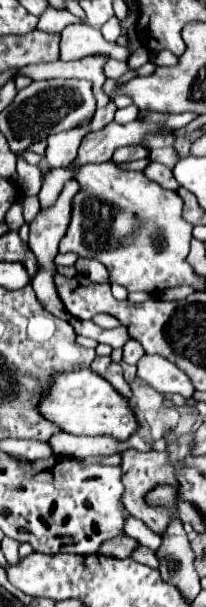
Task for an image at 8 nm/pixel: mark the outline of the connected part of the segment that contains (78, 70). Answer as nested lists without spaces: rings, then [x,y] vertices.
[[[105,54],[85,56],[81,60],[73,62],[53,62],[53,64],[41,64],[41,66],[27,66],[17,72],[17,76],[29,76],[31,80],[47,80],[47,78],[85,78],[93,82],[93,93],[97,107],[105,107],[109,103],[109,97],[103,94],[101,84],[105,82],[103,66],[109,60]]]

